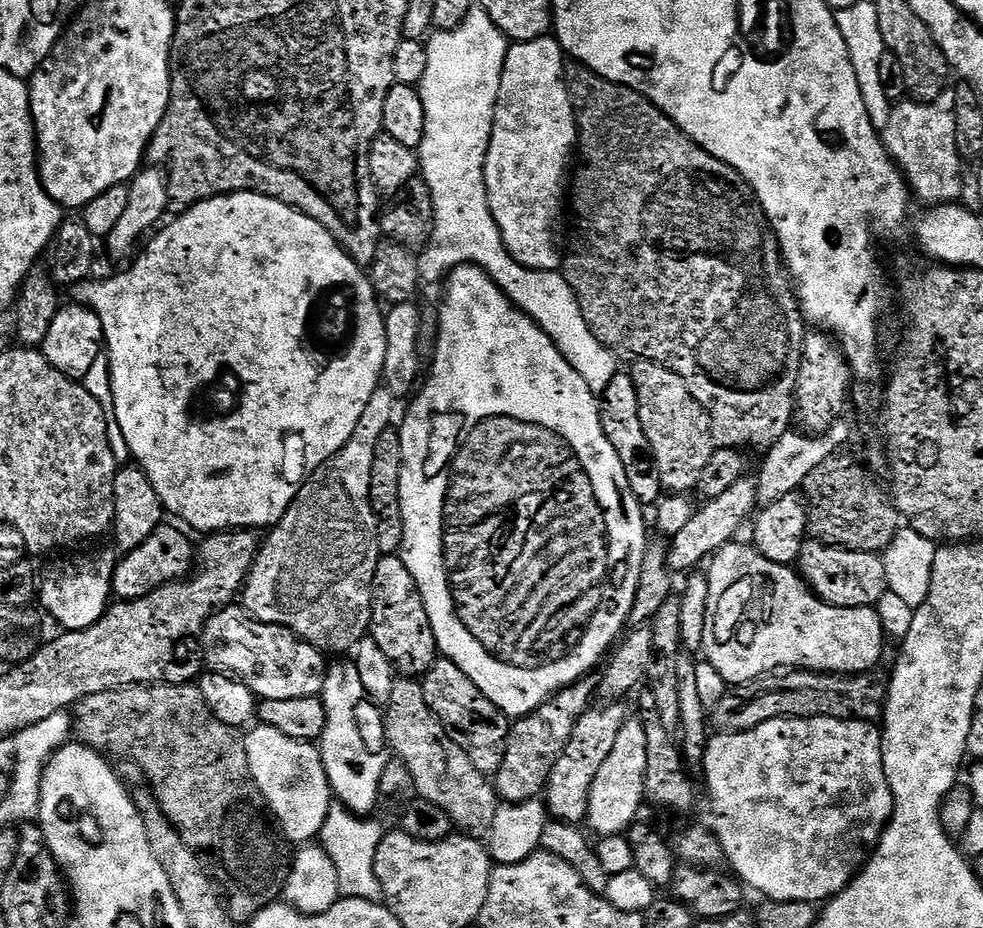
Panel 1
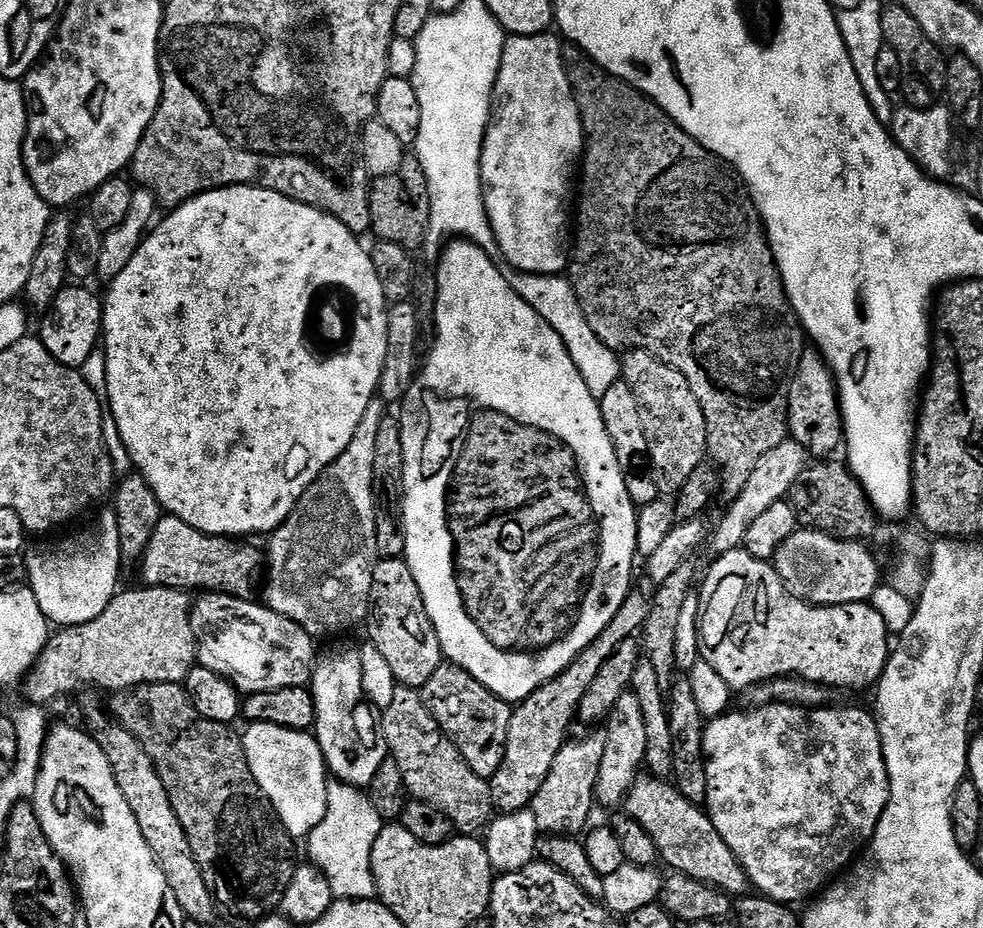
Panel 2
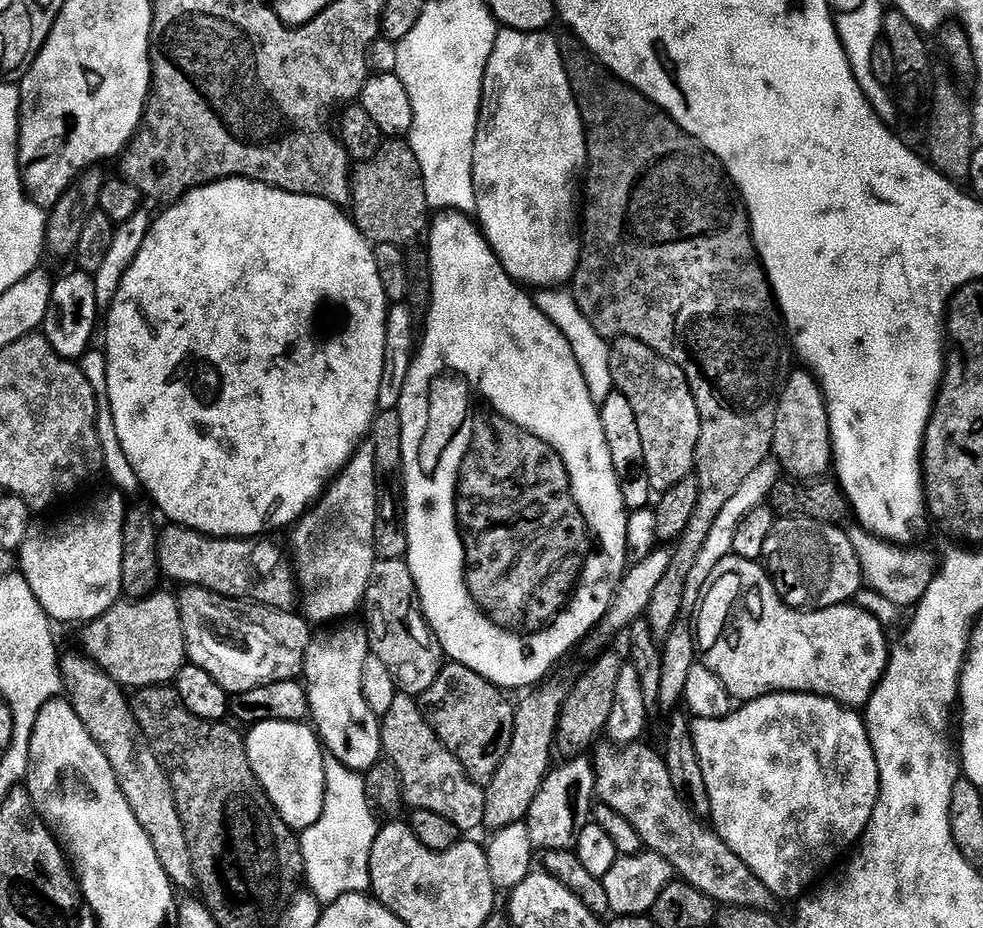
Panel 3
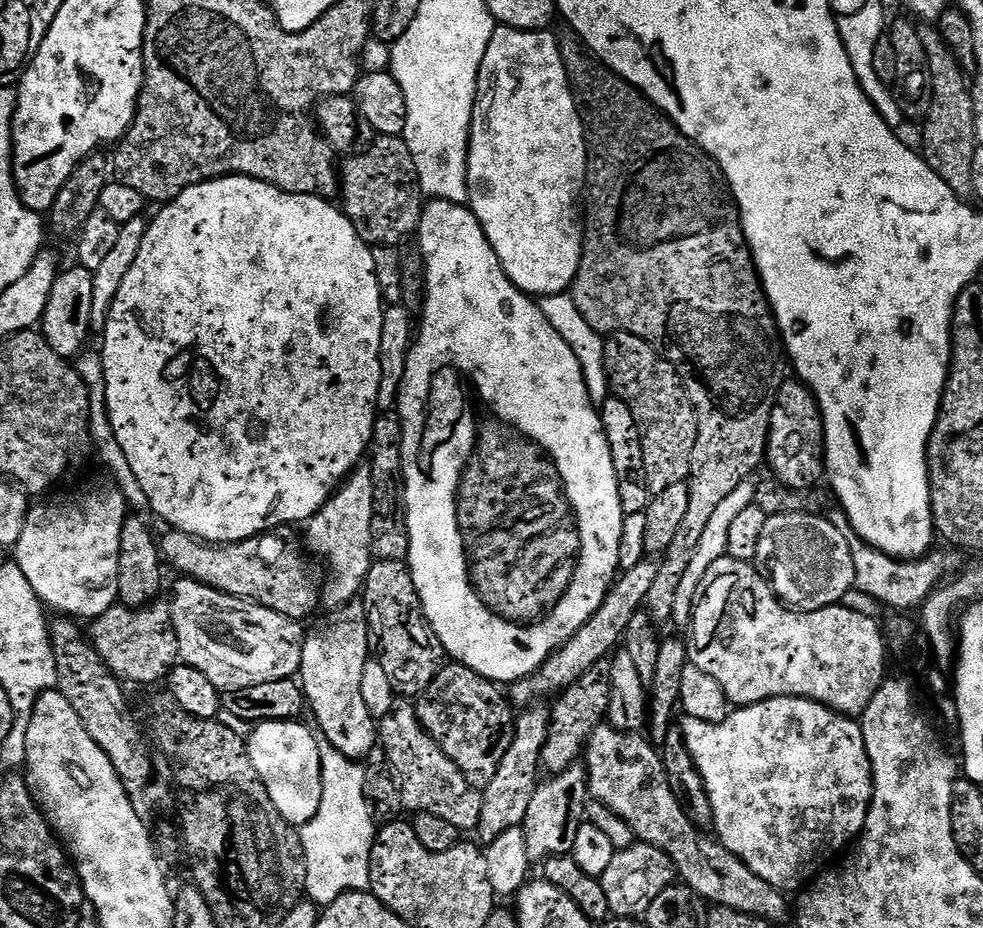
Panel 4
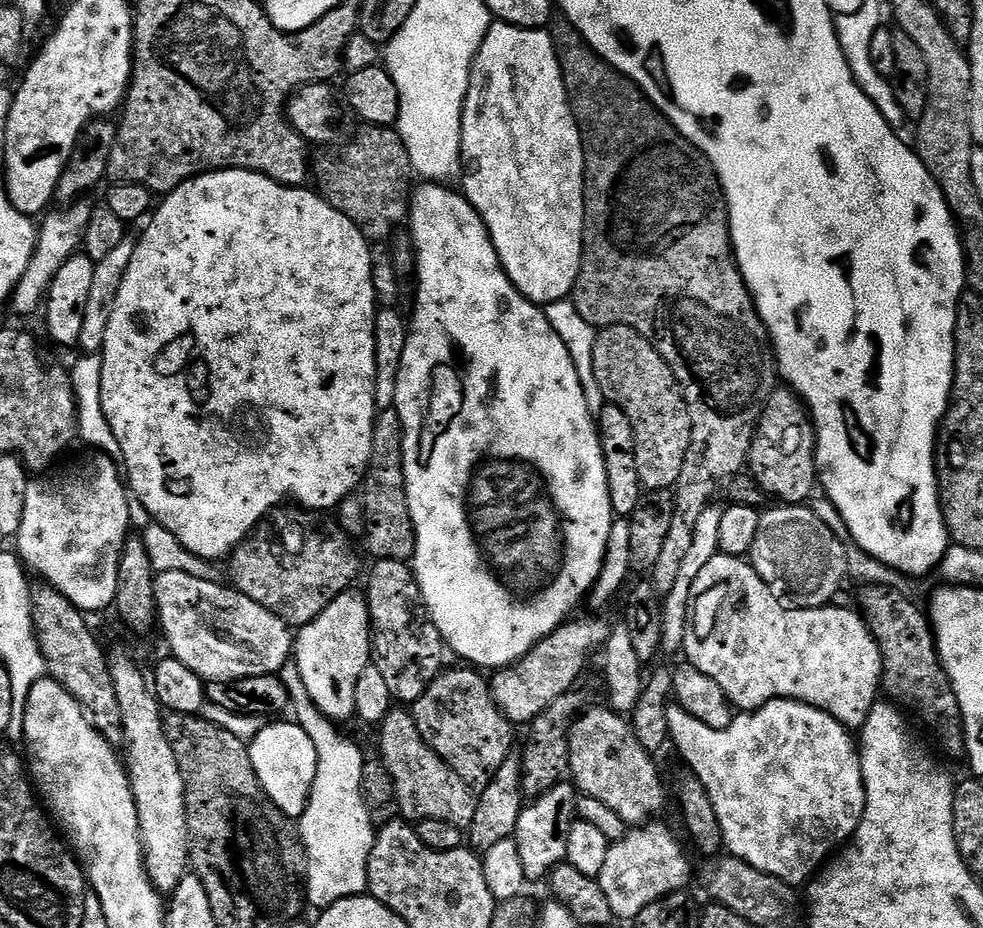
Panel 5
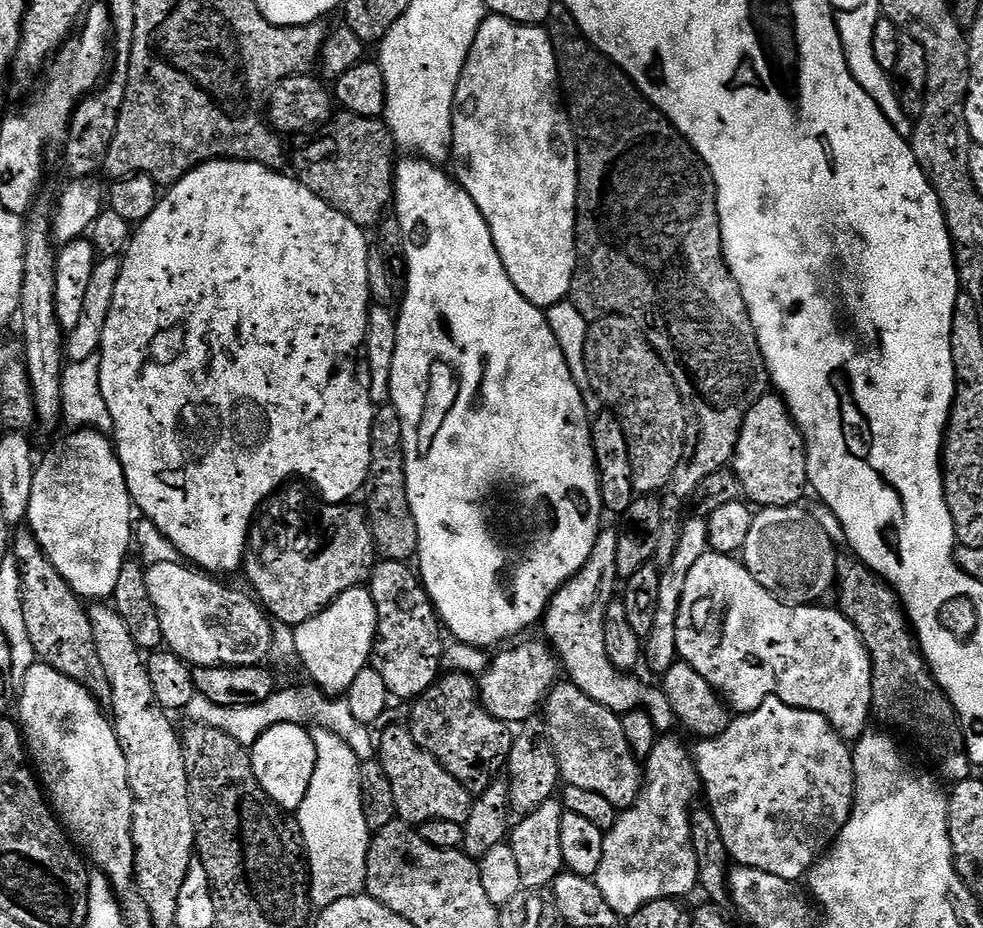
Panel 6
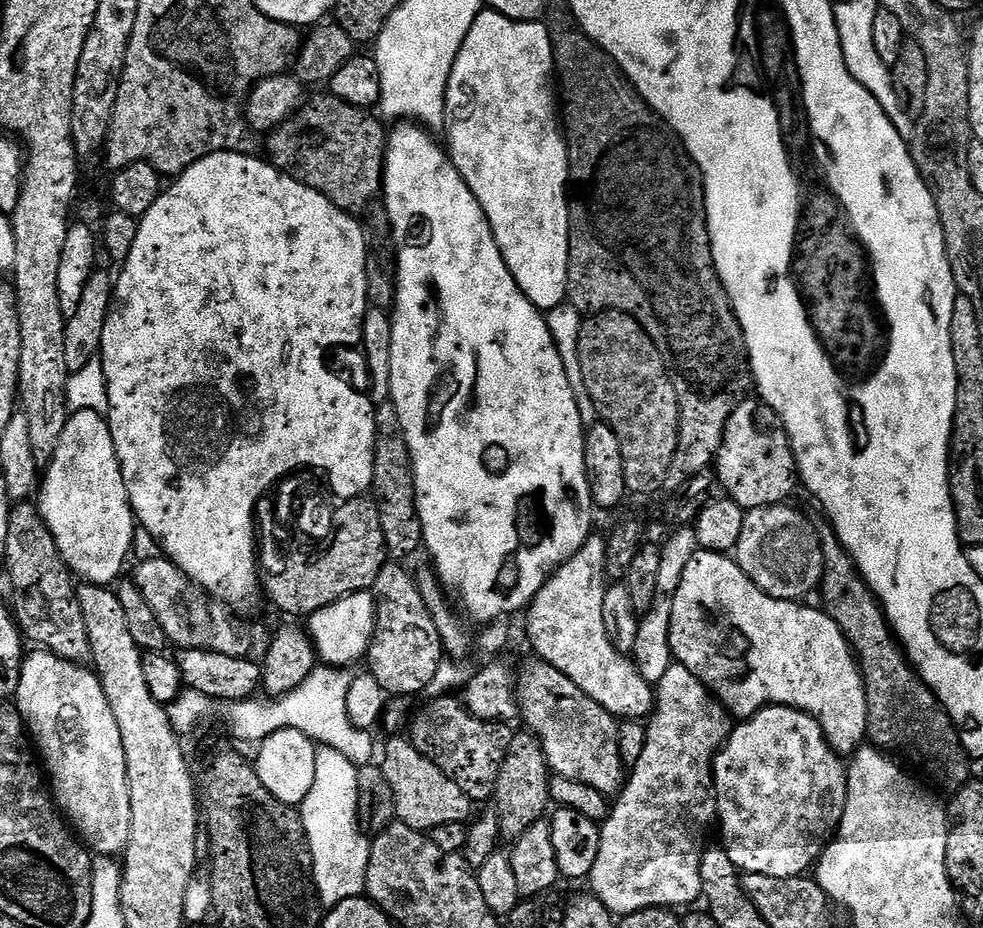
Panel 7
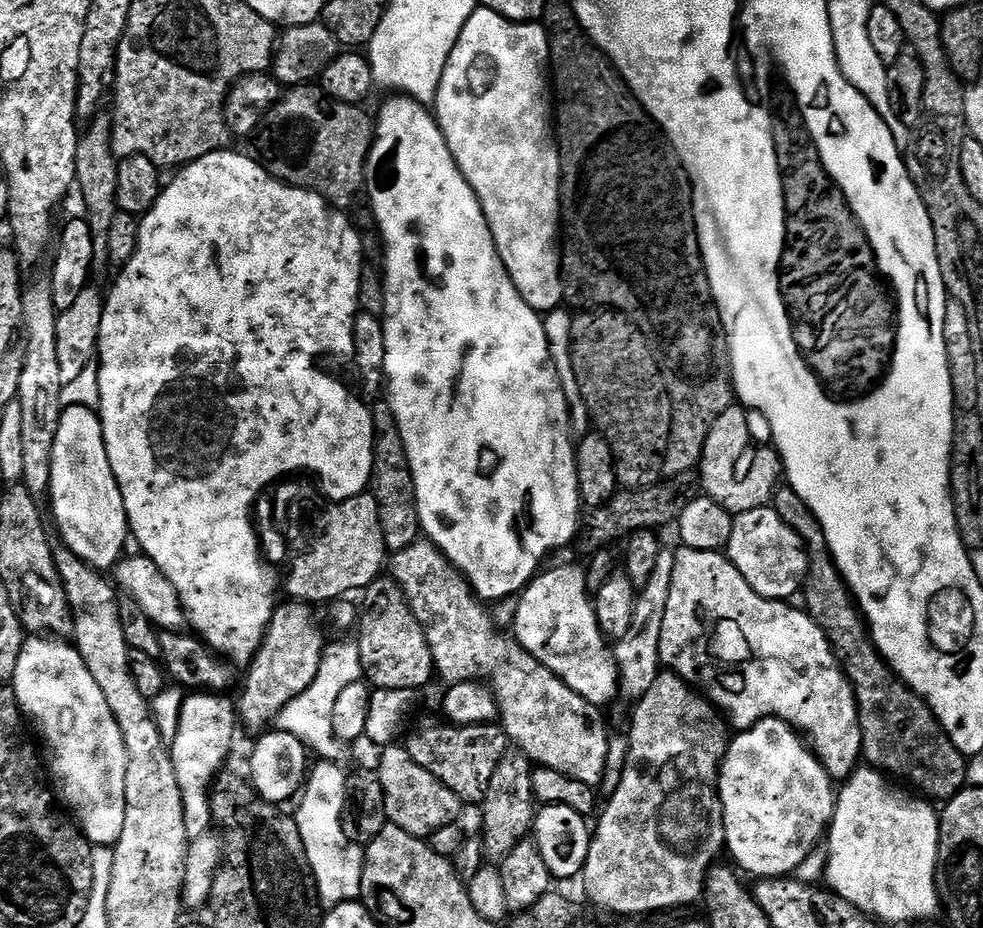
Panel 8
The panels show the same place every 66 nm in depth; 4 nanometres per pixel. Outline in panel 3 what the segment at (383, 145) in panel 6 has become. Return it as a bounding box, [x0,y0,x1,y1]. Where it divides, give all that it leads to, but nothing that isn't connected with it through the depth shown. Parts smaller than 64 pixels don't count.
[350,143,430,246]

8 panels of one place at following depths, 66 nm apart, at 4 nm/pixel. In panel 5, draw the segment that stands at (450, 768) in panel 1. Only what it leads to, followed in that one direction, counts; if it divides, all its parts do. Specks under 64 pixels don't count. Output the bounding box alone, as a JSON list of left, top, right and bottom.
[378,707,477,830]

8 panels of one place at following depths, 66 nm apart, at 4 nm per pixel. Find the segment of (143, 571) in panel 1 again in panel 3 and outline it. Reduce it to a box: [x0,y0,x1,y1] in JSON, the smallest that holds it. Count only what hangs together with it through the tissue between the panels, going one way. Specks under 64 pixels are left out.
[156,523,294,610]

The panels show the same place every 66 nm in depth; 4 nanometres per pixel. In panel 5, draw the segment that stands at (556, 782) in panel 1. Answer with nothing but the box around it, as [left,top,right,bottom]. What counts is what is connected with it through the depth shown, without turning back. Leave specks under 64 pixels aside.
[514,782,578,881]

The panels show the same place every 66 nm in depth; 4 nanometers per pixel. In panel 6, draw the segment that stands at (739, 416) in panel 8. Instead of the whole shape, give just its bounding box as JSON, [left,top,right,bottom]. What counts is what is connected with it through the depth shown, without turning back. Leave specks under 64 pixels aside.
[730,395,809,509]

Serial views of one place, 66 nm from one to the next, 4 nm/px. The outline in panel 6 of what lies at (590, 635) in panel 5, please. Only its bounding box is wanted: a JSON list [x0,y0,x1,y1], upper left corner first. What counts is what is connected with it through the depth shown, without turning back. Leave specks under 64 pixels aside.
[478,639,558,726]

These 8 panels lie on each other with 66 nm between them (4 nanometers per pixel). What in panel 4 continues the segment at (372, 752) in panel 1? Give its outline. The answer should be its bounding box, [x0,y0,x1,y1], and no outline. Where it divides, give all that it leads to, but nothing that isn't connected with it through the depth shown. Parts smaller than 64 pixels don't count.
[298,602,378,762]

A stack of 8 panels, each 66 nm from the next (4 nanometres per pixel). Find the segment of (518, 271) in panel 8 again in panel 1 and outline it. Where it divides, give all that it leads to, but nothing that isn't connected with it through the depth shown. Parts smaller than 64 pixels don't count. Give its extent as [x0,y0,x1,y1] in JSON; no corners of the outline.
[484,35,576,272]

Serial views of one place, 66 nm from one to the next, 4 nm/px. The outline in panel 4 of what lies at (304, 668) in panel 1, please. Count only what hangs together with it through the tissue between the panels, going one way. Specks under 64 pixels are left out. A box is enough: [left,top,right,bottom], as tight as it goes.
[170,578,306,693]

